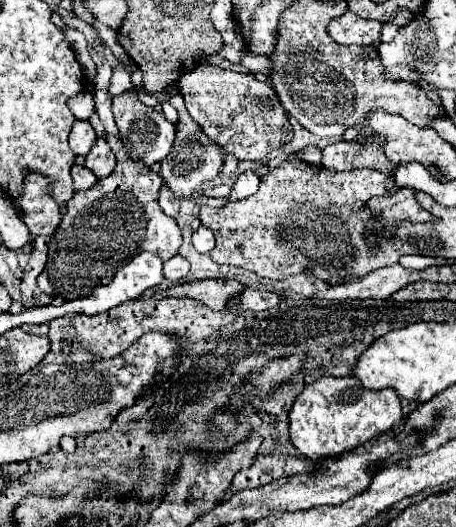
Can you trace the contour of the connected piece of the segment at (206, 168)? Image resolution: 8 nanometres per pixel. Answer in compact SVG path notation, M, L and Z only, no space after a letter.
M179 95L173 97L173 105L179 111L179 119L177 119L177 125L175 125L177 127L177 137L175 137L175 143L173 143L169 155L161 161L161 171L159 173L161 173L163 181L171 187L171 191L175 191L175 195L189 197L191 191L203 187L203 181L213 181L217 177L217 173L223 165L223 155L221 155L221 147L201 131L199 123L195 123L189 117L189 113L183 105L183 99Z

